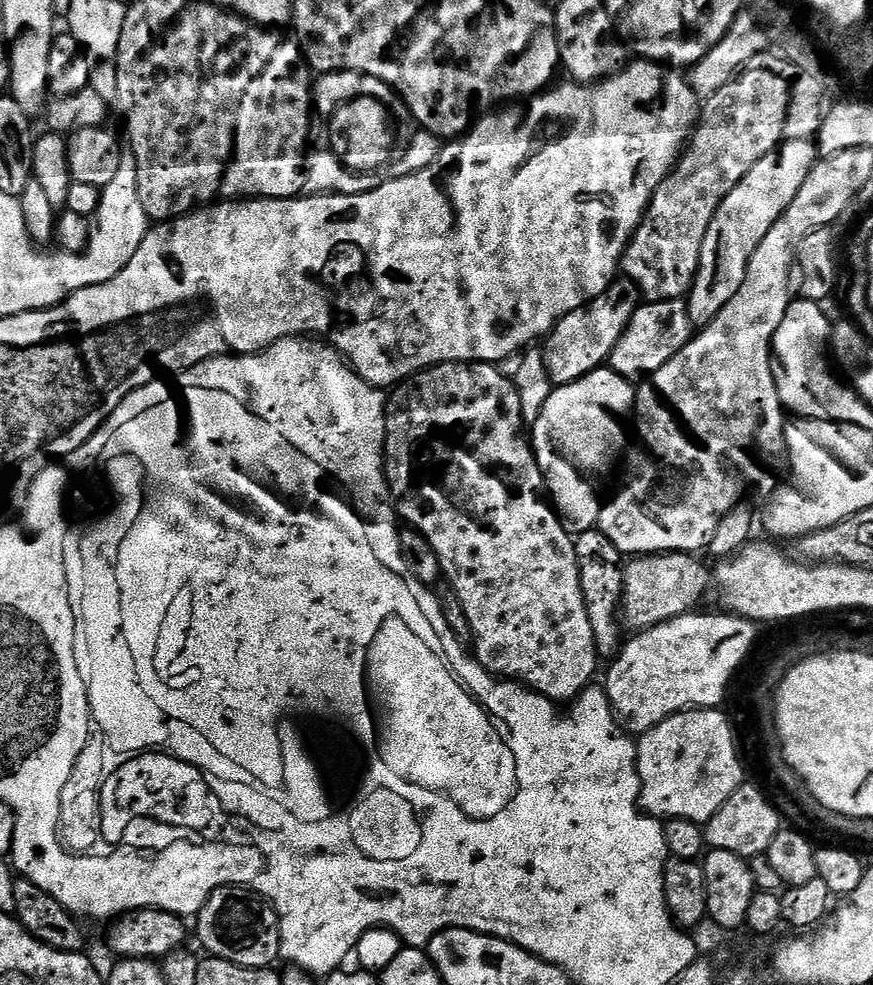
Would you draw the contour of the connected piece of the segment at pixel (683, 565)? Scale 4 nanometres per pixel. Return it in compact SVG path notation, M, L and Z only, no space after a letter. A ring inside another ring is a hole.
M683 552L640 554L627 561L624 570L622 624L633 633L645 632L667 620L686 616L701 607L700 599L711 589L714 576L699 564L697 557Z

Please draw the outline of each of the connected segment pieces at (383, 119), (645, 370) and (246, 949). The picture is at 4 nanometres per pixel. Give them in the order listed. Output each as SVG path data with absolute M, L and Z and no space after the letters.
M360 95L336 111L327 121L330 150L353 172L372 174L383 169L393 159L392 152L393 117L381 100Z
M683 299L641 303L612 350L610 367L627 380L635 381L636 376L647 378L666 366L666 362L670 362L670 358L674 358L674 354L678 354L682 346L692 341L693 335L694 325Z
M229 886L213 892L204 909L195 917L194 923L195 935L196 932L200 935L200 940L208 951L205 953L211 954L215 959L234 962L243 968L272 968L280 960L280 915L267 900L249 889Z

